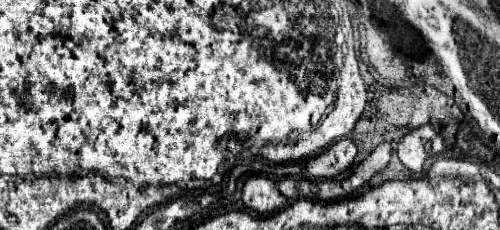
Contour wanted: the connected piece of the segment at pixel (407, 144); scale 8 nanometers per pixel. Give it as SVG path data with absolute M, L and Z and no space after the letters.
M422 125L414 131L410 131L396 147L396 153L400 157L400 161L414 173L422 173L424 165L428 161L434 161L438 157L442 157L444 153L444 141L442 137L430 127L430 125Z

